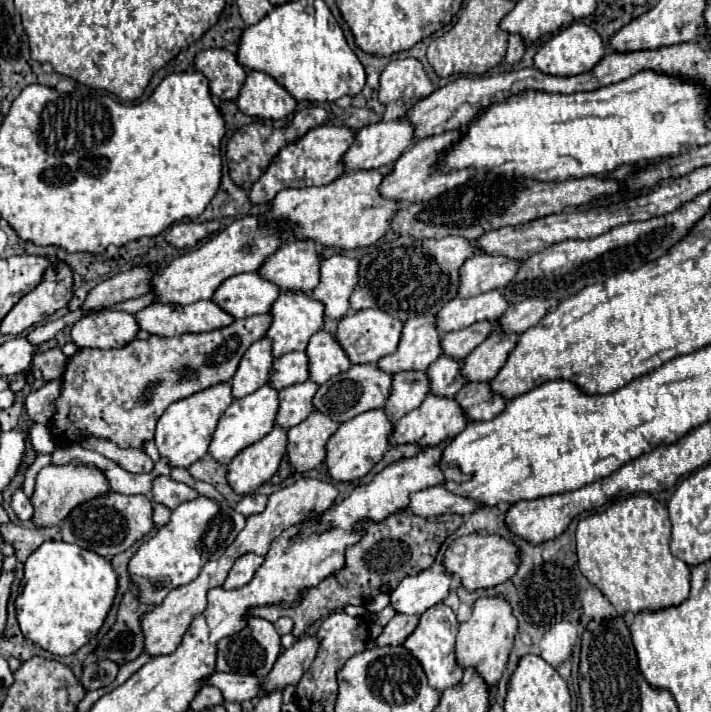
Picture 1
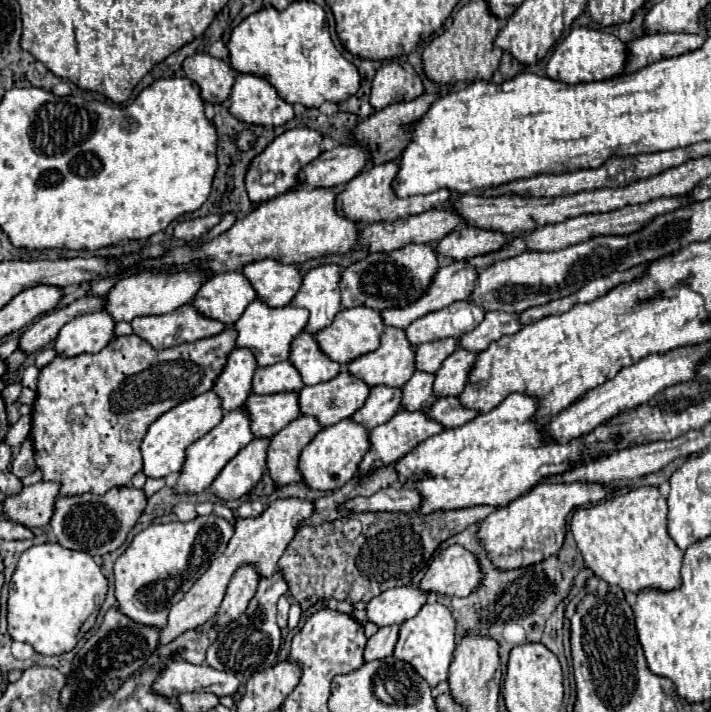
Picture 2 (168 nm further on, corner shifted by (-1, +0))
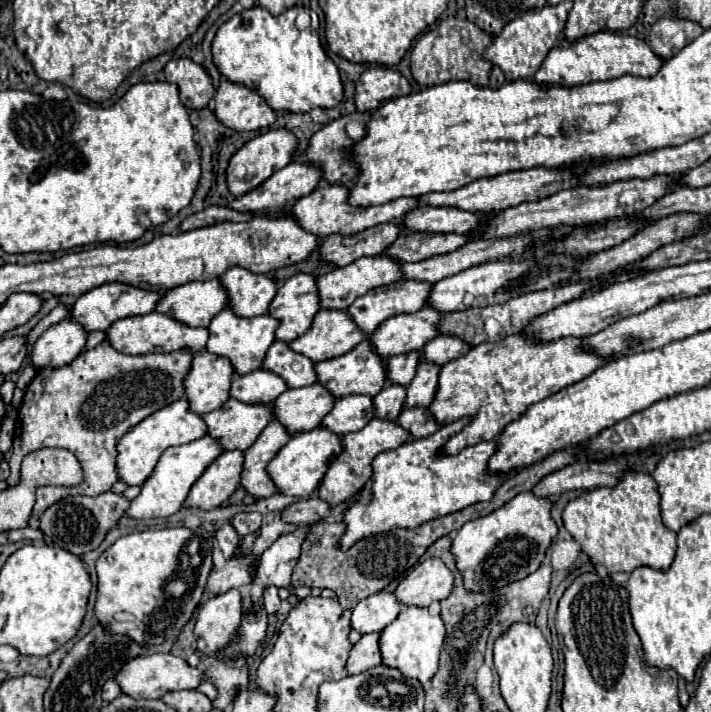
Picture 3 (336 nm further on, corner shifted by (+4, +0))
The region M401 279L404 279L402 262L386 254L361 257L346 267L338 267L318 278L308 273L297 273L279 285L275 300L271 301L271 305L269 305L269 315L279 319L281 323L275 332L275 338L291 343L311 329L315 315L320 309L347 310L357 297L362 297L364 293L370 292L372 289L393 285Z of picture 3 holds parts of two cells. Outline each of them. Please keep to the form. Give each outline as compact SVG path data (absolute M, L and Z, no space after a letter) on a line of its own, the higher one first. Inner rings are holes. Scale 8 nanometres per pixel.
M386 254L361 257L346 267L338 267L317 278L320 305L325 309L347 310L357 297L362 297L364 293L370 292L372 289L393 285L401 279L404 279L401 261Z
M300 272L287 279L279 285L268 309L269 315L281 323L275 332L276 340L291 343L305 335L320 309L319 286L314 275Z

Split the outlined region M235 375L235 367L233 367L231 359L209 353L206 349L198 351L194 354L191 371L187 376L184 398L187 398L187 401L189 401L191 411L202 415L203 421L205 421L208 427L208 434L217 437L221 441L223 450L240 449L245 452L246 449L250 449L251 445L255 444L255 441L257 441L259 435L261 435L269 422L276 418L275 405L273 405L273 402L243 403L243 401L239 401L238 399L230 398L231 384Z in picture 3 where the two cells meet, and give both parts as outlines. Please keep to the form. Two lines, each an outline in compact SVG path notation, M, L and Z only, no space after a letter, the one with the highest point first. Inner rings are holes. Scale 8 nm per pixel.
M206 349L195 353L184 396L189 401L191 411L206 415L223 407L229 401L235 375L231 359L209 353Z
M234 398L202 417L208 434L221 441L223 450L240 449L243 452L255 444L263 429L276 418L273 402L243 403Z

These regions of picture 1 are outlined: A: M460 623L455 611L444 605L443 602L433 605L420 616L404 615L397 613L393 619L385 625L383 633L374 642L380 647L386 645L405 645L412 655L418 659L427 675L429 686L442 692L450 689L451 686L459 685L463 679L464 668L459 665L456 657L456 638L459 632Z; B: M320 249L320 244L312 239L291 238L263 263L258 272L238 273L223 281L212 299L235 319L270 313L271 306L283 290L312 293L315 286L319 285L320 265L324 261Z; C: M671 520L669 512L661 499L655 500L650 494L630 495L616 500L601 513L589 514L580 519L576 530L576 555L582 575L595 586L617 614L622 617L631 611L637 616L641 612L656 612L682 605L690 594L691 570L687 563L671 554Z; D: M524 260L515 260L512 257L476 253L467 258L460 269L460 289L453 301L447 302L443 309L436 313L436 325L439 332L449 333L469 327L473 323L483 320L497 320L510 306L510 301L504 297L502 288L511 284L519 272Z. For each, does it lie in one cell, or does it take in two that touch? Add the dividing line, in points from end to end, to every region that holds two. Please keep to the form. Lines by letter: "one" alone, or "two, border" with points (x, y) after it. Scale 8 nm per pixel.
A: two, border (420, 616), (416, 627), (403, 643)
B: two, border (258, 271), (270, 280), (282, 290)
C: one
D: two, border (501, 289), (493, 288), (475, 296), (457, 296)

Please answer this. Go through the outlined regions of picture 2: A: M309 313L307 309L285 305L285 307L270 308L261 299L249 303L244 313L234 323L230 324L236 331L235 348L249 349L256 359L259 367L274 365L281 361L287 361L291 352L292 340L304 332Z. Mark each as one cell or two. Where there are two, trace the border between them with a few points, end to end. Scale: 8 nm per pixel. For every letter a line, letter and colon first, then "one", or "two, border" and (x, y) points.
A: one

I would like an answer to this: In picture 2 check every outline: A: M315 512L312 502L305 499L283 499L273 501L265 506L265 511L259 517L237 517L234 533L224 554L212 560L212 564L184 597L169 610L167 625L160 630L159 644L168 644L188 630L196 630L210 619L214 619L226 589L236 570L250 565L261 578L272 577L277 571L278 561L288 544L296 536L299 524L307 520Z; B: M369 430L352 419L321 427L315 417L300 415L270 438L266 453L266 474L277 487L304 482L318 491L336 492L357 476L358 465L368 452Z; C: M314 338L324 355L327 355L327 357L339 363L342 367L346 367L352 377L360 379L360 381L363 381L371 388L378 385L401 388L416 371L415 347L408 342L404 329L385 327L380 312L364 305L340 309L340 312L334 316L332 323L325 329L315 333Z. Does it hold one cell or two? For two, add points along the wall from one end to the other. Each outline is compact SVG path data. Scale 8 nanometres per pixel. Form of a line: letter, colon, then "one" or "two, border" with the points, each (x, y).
A: one
B: two, border (323, 428), (303, 447), (299, 454), (298, 469), (301, 480)
C: two, border (385, 327), (379, 335), (379, 345), (373, 350), (356, 356), (346, 366)

